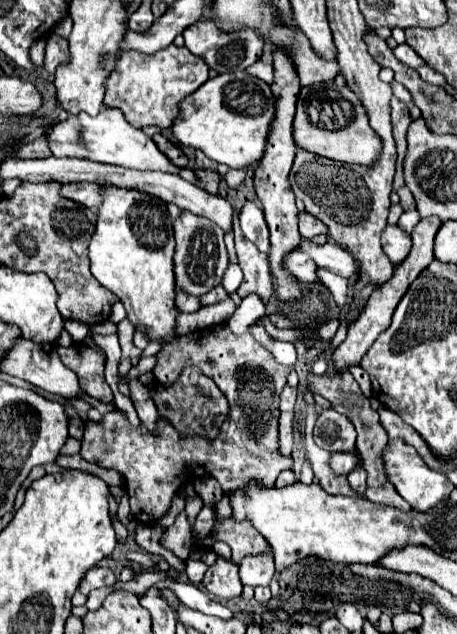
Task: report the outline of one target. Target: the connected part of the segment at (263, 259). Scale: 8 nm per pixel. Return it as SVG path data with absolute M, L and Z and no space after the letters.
M238 213L233 214L234 243L239 257L239 265L243 269L243 283L237 289L241 297L247 297L249 293L257 293L265 303L269 301L273 293L273 281L269 273L269 259L267 253L261 253L251 241L247 241L242 234Z

